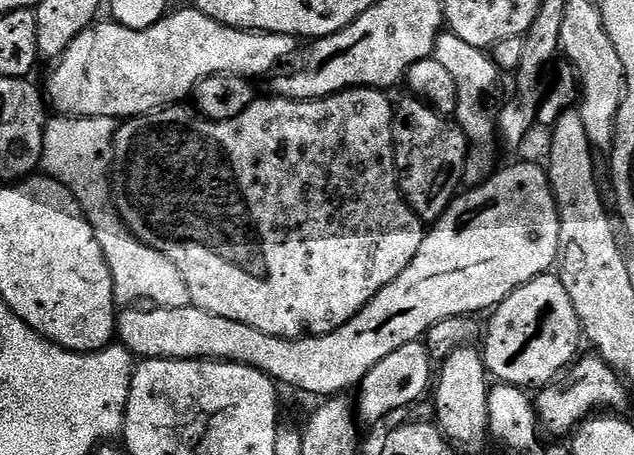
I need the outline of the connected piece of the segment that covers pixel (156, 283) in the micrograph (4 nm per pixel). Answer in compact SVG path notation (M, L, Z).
M106 116L49 117L44 129L40 170L47 177L63 184L75 196L90 228L94 228L98 248L102 248L102 256L106 256L106 264L110 268L114 296L121 307L151 304L153 307L182 308L192 301L190 288L182 272L178 272L178 268L174 268L174 264L162 256L162 252L150 248L132 235L116 210L110 181L110 159L117 129L117 119Z

